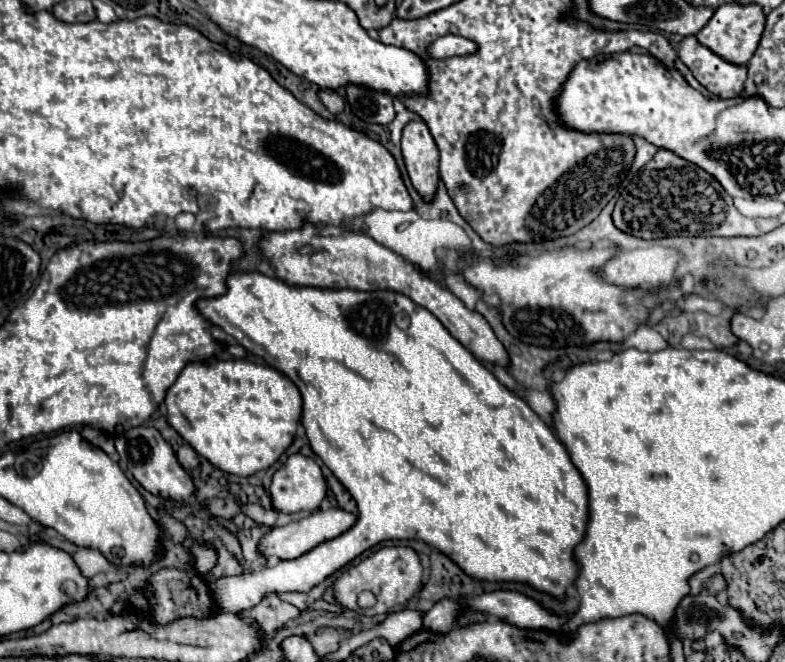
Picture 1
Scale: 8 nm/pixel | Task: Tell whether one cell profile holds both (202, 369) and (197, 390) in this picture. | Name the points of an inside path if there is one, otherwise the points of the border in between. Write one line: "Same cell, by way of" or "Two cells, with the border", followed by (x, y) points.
Same cell, by way of (196, 381)

